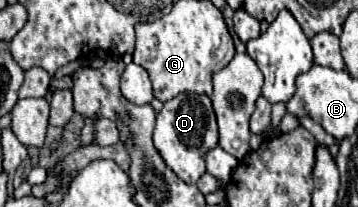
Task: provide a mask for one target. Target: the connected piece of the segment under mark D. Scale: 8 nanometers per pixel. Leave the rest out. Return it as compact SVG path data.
M179 94L165 102L163 110L157 114L157 124L153 132L153 142L155 148L159 150L163 162L187 184L195 184L203 174L205 174L205 156L203 152L209 152L211 148L217 146L219 132L217 132L217 122L215 122L215 112L211 106L211 98L207 94Z

